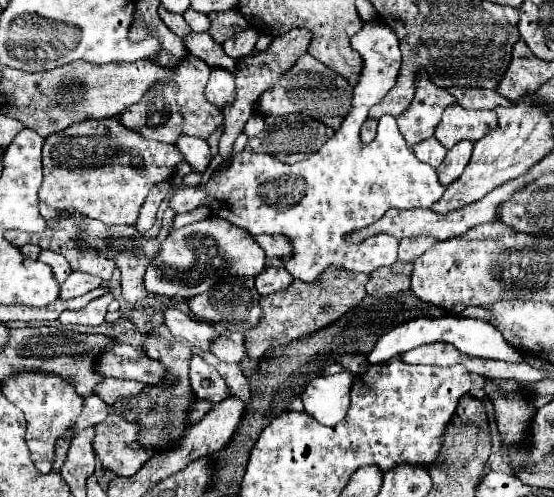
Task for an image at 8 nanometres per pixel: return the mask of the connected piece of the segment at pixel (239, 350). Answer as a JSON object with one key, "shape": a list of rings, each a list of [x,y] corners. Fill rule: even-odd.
{"shape":[[[224,332],[210,342],[210,352],[224,362],[240,362],[244,352],[244,334],[242,332]]]}

